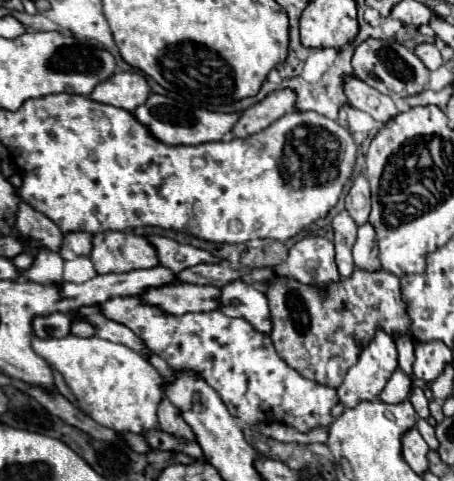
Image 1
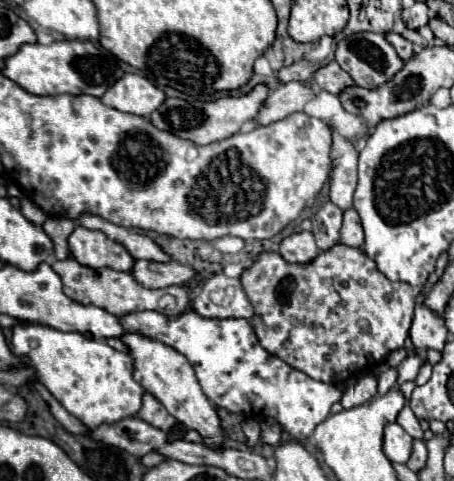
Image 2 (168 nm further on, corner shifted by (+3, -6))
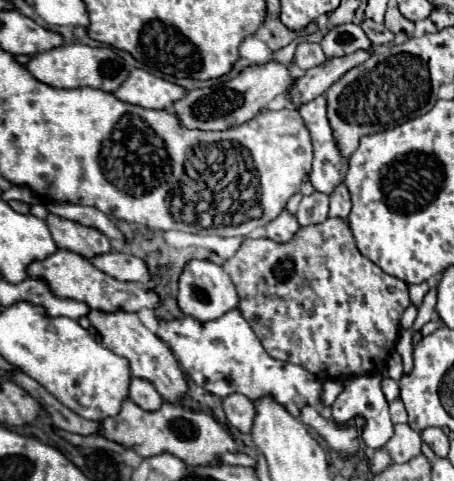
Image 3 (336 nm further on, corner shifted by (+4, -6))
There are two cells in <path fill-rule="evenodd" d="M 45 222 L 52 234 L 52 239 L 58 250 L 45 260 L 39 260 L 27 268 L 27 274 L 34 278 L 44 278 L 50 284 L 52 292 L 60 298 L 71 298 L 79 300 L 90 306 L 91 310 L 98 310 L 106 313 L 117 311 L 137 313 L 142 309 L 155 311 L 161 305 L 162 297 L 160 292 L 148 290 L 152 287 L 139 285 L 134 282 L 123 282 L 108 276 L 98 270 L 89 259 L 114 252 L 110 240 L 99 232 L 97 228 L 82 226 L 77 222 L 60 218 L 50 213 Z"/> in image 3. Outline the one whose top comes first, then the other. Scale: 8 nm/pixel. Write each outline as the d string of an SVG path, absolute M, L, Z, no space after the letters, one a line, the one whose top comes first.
M52 213L45 222L58 249L76 252L87 259L114 252L110 240L97 228L82 226Z
M58 249L45 260L39 260L27 268L27 274L34 278L44 278L50 284L52 292L60 298L71 298L79 300L90 306L91 310L98 310L106 313L117 311L137 313L142 309L155 311L161 305L162 297L160 292L148 290L152 287L139 285L134 282L123 282L108 276L98 270L89 259L84 258L76 252L66 249Z

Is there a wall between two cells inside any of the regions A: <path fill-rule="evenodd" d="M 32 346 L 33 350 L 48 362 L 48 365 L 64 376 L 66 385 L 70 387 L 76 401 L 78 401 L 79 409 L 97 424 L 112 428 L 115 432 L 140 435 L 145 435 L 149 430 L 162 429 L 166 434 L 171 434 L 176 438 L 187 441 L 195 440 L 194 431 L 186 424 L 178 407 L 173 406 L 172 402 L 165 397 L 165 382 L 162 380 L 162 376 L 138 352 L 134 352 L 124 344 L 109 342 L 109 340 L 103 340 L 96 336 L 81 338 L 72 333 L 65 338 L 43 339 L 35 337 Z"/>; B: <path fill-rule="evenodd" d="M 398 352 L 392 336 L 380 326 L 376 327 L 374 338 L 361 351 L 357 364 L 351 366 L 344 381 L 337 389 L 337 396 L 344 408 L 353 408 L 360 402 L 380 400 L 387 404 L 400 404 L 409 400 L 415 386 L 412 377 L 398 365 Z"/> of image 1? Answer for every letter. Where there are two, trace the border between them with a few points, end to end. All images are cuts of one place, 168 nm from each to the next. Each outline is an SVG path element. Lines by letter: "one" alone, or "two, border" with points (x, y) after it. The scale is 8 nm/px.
A: two, border (165, 397), (156, 408), (159, 428)
B: two, border (398, 366), (387, 379), (380, 391), (379, 398)

